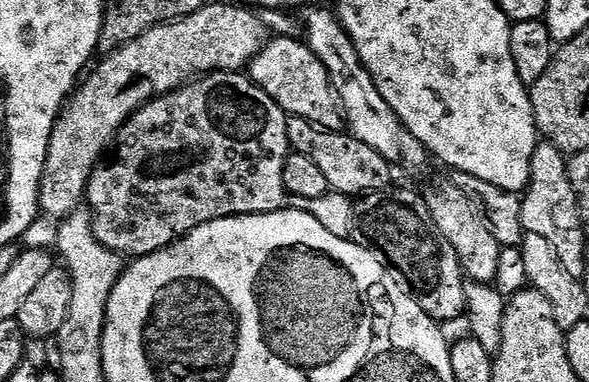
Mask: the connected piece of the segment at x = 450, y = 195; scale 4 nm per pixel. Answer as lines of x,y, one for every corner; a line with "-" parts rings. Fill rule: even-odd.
443,183
431,197
428,197
428,204
440,235
444,235
444,239
452,243
452,251
456,251
456,259
463,274
469,280
479,281
485,285
497,282
504,247
496,239
496,235
492,235
492,231
488,231
484,223
480,223
480,215
476,215
476,211
464,199
462,192
452,184

